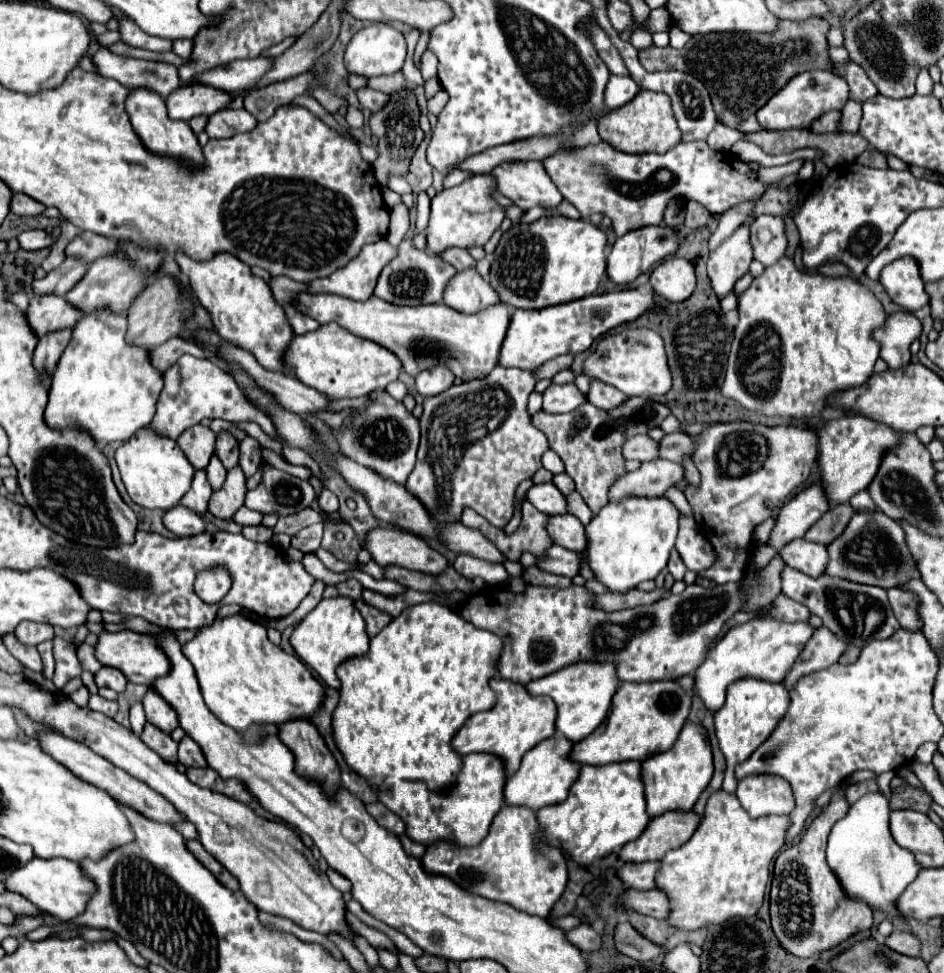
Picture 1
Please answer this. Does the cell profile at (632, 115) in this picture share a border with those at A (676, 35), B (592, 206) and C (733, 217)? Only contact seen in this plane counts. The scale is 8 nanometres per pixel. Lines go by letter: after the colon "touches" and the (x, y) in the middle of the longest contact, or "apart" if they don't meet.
A: apart
B: touches (638, 153)
C: apart

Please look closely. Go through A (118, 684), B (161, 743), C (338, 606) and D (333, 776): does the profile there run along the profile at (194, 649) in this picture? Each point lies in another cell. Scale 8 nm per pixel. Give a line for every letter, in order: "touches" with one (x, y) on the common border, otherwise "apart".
A: apart
B: apart
C: touches (310, 669)
D: touches (294, 717)

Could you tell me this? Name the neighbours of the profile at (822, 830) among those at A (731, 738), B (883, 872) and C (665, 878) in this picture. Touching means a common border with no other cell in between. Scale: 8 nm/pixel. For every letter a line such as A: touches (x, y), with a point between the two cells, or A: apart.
A: apart
B: touches (833, 871)
C: touches (773, 861)

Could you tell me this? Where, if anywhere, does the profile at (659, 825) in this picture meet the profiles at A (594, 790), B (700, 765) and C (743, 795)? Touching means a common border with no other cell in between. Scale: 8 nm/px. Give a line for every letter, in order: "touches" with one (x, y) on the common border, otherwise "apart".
A: touches (636, 837)
B: touches (671, 810)
C: apart

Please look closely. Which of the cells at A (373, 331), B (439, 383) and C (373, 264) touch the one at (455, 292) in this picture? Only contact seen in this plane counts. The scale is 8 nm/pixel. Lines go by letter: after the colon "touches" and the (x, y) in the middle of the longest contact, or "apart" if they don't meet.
A: touches (469, 312)
B: apart
C: apart

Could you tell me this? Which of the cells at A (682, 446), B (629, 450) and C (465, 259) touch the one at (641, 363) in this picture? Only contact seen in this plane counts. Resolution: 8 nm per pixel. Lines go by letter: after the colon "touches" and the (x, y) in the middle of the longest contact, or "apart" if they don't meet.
A: apart
B: apart
C: apart

